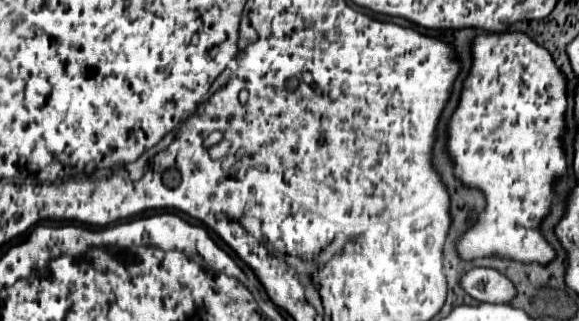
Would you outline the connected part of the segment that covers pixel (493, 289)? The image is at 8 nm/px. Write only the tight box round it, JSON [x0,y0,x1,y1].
[460,267,516,303]

